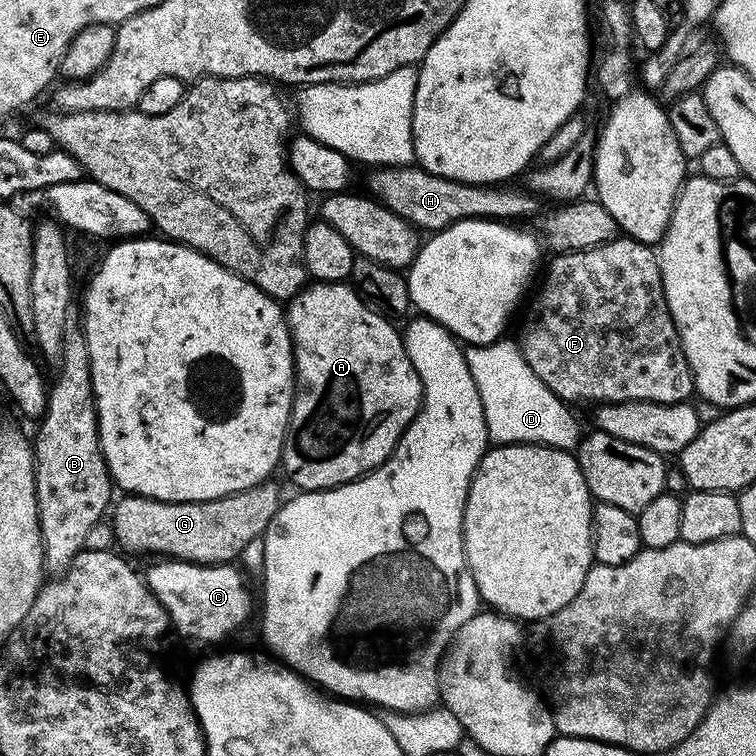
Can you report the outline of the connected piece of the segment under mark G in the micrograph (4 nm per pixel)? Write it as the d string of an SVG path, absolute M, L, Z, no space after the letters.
M272 483L255 484L241 492L202 502L166 502L145 496L124 494L115 501L110 512L112 532L116 535L117 542L121 544L119 547L125 553L149 552L152 558L185 560L191 564L231 564L243 557L246 546L250 546L250 542L263 537L274 514L280 509L282 503L280 488Z

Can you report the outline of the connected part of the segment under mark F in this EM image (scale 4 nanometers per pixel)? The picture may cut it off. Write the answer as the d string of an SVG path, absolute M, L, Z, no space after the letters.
M617 235L615 240L607 240L605 244L599 244L593 248L587 248L581 252L562 252L551 257L548 264L548 273L544 276L544 285L536 296L536 301L528 308L528 317L524 320L524 329L520 332L518 343L520 352L526 358L530 370L550 386L550 390L560 400L569 405L576 406L579 400L593 400L593 405L621 404L622 402L654 402L655 404L682 404L691 397L694 392L692 371L686 362L684 347L680 345L680 335L676 329L674 318L668 309L664 283L660 273L660 257L649 245L632 239L631 236Z

